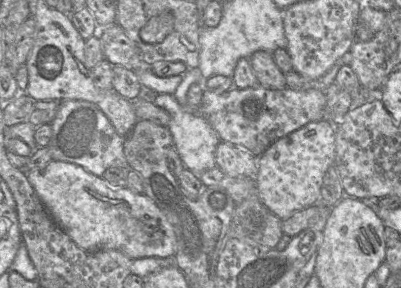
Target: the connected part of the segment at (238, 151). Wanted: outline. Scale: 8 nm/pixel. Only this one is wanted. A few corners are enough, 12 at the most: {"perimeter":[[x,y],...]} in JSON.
{"perimeter":[[220,141],[216,166],[228,176],[256,179],[258,157]]}

